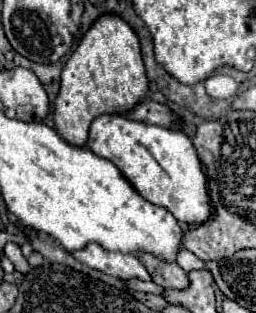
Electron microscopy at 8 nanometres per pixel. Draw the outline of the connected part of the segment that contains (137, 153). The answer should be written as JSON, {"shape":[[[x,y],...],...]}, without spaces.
{"shape":[[[99,115],[91,123],[87,147],[95,155],[113,161],[147,201],[167,207],[177,221],[201,225],[211,217],[207,177],[197,149],[183,131],[133,121],[125,115]]]}

